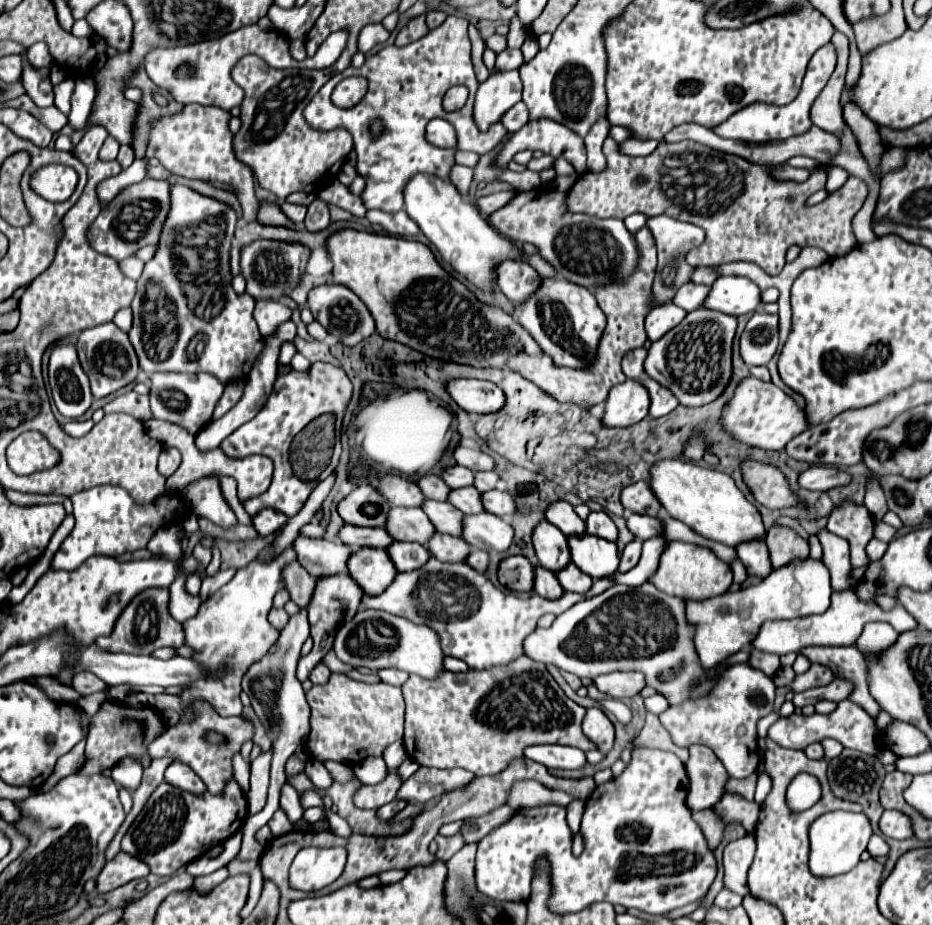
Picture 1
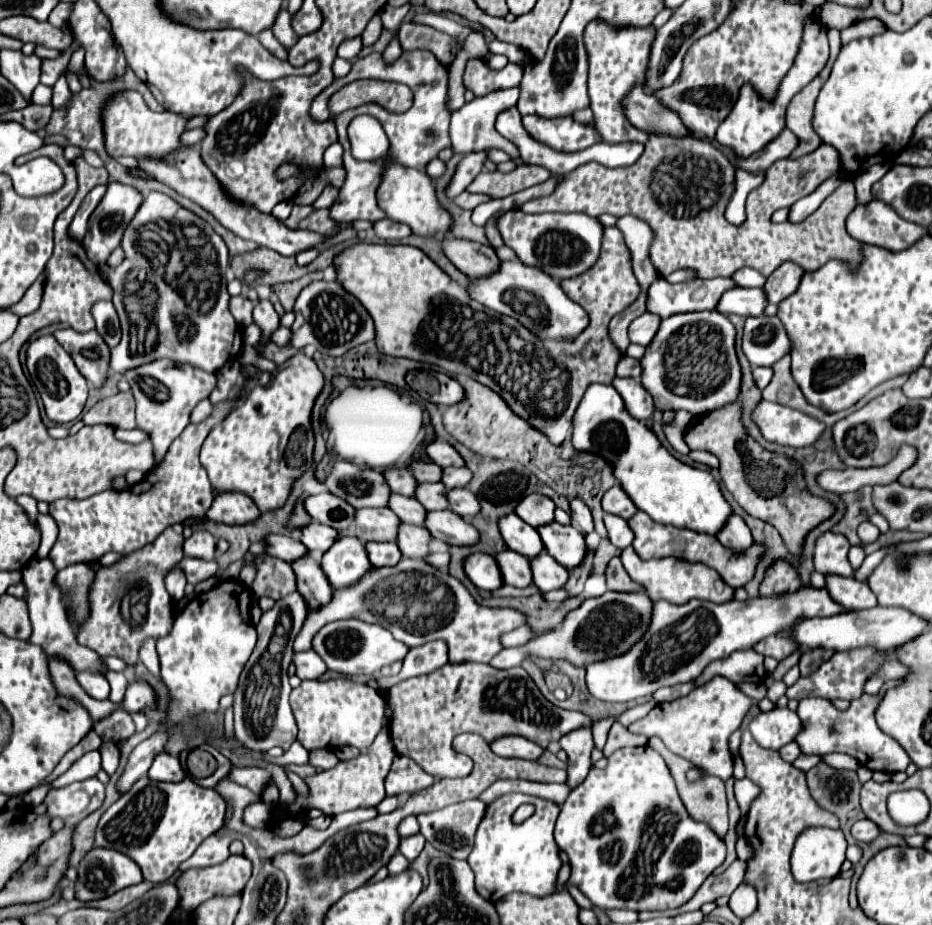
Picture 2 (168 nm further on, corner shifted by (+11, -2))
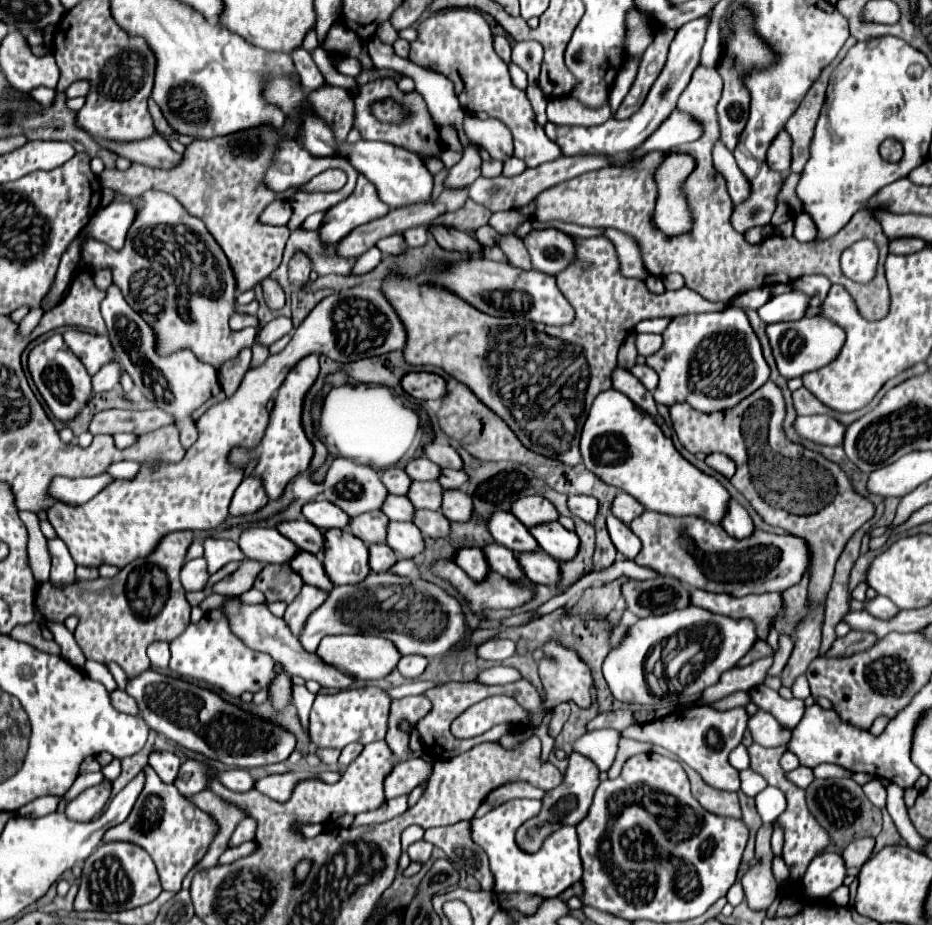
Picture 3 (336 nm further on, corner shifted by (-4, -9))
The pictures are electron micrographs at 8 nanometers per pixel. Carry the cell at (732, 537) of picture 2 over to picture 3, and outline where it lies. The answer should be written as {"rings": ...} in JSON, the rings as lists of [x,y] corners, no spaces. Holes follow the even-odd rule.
{"rings":[[[731,500],[731,508],[729,508],[729,514],[725,516],[723,520],[723,528],[729,536],[737,538],[737,540],[743,540],[743,538],[749,538],[753,532],[755,532],[755,526],[753,526],[753,520],[751,516],[747,514],[747,510],[737,504],[735,500]]]}

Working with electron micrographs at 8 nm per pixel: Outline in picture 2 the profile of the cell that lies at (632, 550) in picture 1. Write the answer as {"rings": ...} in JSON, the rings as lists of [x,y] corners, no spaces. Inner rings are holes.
{"rings":[[[614,557],[608,567],[606,567],[606,583],[608,583],[608,591],[622,591],[622,593],[634,593],[634,591],[644,591],[640,589],[640,585],[636,585],[628,573],[624,571],[624,567],[620,565],[620,559]]]}

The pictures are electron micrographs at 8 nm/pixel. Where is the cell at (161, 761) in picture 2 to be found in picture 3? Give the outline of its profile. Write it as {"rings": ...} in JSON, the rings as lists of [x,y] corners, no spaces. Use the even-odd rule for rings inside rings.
{"rings":[[[153,752],[149,756],[149,764],[165,784],[173,784],[179,774],[181,760],[173,752]]]}

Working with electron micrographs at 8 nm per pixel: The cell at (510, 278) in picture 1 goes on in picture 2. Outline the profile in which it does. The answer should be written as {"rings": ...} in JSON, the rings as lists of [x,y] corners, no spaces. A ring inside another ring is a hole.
{"rings":[[[444,239],[446,257],[468,277],[484,277],[496,271],[500,259],[490,245],[466,241],[466,239]]]}

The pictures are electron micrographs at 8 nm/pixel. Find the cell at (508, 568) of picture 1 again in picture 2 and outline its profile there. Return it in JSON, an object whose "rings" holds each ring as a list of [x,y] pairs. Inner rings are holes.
{"rings":[[[472,553],[472,557],[464,561],[464,573],[478,589],[484,591],[494,591],[502,585],[502,577],[496,561],[486,553]]]}

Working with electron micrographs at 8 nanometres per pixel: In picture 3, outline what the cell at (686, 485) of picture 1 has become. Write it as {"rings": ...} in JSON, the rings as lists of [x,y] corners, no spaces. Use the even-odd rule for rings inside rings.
{"rings":[[[605,390],[603,394],[599,394],[595,398],[589,418],[583,426],[583,434],[581,434],[581,456],[583,456],[583,464],[597,478],[601,478],[603,482],[607,482],[615,488],[625,490],[627,494],[637,498],[647,510],[669,514],[669,516],[697,516],[715,526],[719,526],[729,512],[731,494],[713,476],[703,474],[691,462],[687,462],[677,452],[671,438],[667,438],[661,432],[661,428],[655,424],[655,420],[649,418],[641,408],[637,408],[619,390]]]}

